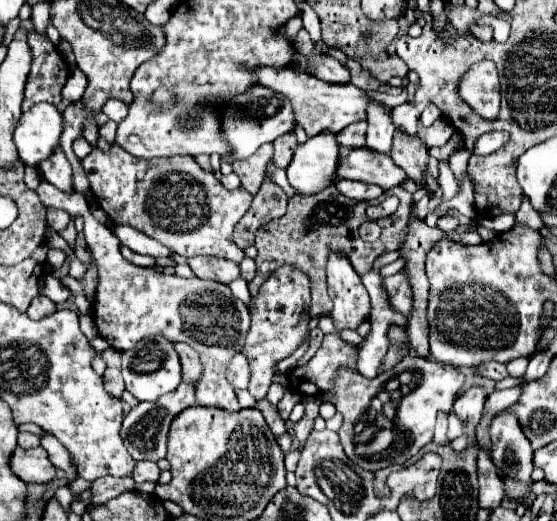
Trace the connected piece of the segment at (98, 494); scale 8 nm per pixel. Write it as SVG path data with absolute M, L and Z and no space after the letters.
M102 477L92 483L92 503L104 503L112 497L118 497L124 491L134 489L132 477Z

